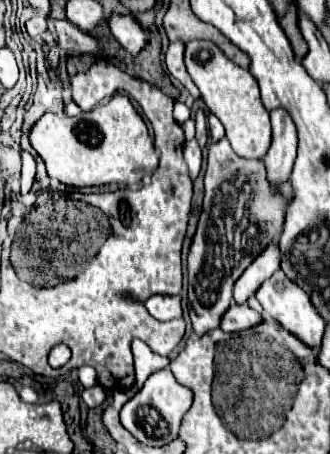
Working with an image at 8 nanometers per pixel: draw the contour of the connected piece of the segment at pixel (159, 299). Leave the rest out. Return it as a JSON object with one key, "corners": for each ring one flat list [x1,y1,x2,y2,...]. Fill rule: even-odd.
{"corners":[[155,294,145,302,149,314,161,322,181,318,183,308,181,308,181,296,169,296,169,294]]}

